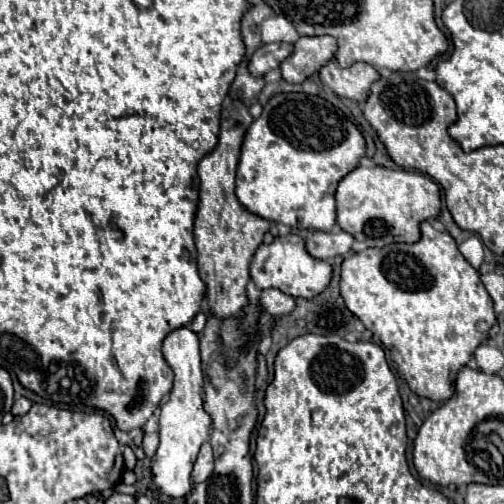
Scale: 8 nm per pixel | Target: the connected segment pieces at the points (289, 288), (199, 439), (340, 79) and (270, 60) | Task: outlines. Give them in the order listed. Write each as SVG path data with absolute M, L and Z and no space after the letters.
M293 233L275 237L273 243L269 243L269 245L263 243L251 261L251 281L255 283L255 287L259 291L275 287L291 297L305 297L305 299L315 297L329 285L331 273L333 273L331 265L309 257L309 253L305 251L303 237L293 235Z
M179 327L171 331L163 341L163 357L175 373L173 389L169 399L161 405L159 415L159 449L153 461L153 483L167 497L187 497L191 483L191 467L199 453L199 447L207 439L207 431L211 425L209 413L203 409L203 369L201 369L201 353L199 353L199 335L189 327Z
M327 61L317 71L319 81L341 97L365 101L369 85L379 77L379 73L367 63L355 63L351 67L339 67L335 61Z
M269 43L269 45L261 45L251 55L251 59L247 63L249 73L255 75L255 77L261 77L269 69L277 69L279 63L289 55L287 45L291 45L291 43Z

